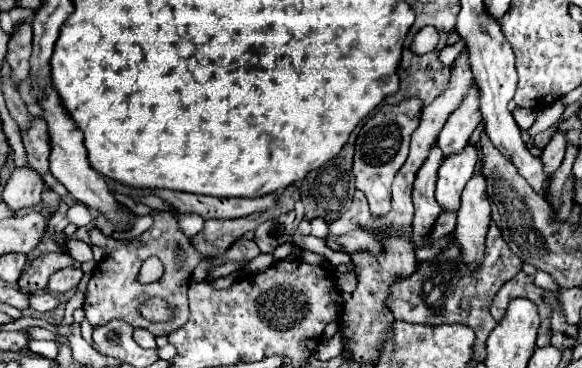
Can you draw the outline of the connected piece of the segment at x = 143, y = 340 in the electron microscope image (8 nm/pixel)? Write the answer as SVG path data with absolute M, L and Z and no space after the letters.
M135 328L133 330L133 339L138 346L142 346L142 348L156 348L156 340L154 340L154 336L148 332L148 330L144 330L143 328Z

